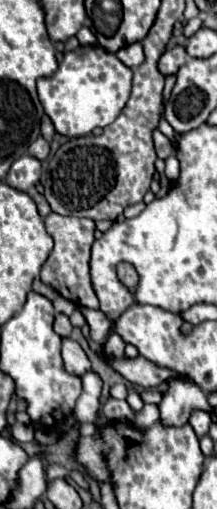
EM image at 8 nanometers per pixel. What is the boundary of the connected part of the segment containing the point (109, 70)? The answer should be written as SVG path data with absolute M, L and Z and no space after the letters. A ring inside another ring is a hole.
M79 46L75 52L67 52L63 56L63 62L59 64L57 72L51 78L41 78L37 82L39 100L45 108L45 112L49 114L49 118L53 120L55 130L59 134L63 134L67 138L85 136L97 126L109 126L109 122L113 122L117 118L117 114L121 114L121 110L131 94L131 76L133 76L131 68L125 66L121 60L117 60L115 54L103 50L101 46Z

